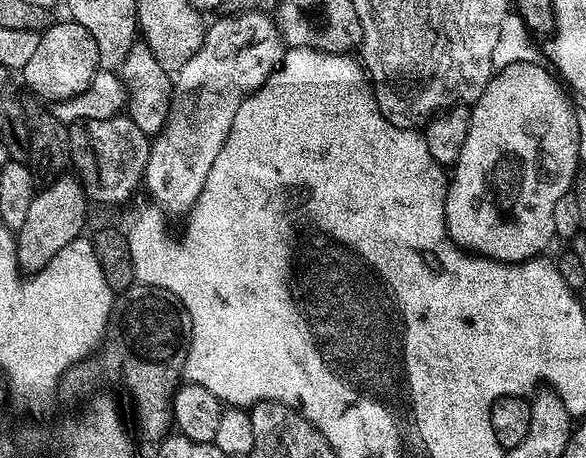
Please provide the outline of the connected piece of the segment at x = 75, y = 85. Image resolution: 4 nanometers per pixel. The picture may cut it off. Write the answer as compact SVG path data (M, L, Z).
M64 18L64 21L53 22L46 31L40 33L40 41L30 62L22 69L22 80L33 92L33 97L44 102L59 102L69 100L82 90L86 90L101 71L100 59L98 58L98 42L90 38L90 30L82 26L77 20Z

